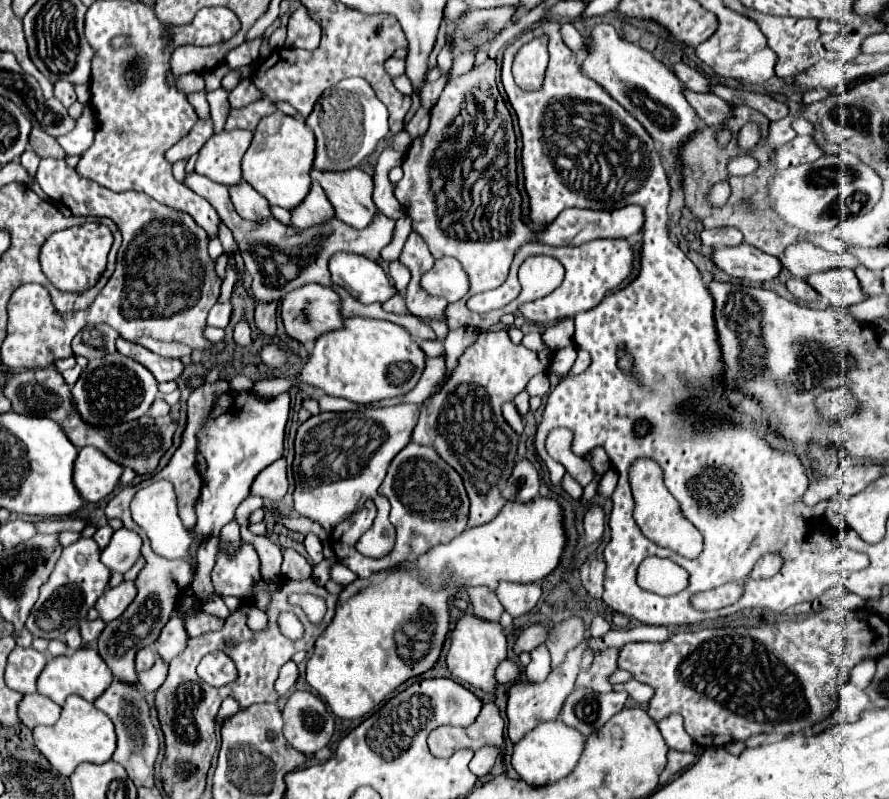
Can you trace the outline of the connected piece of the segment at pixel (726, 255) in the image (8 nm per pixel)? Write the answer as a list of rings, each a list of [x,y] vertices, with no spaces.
[[[751,245],[721,247],[711,253],[711,261],[725,271],[729,277],[747,279],[747,281],[767,281],[775,279],[781,271],[781,261],[773,255],[767,255]]]

